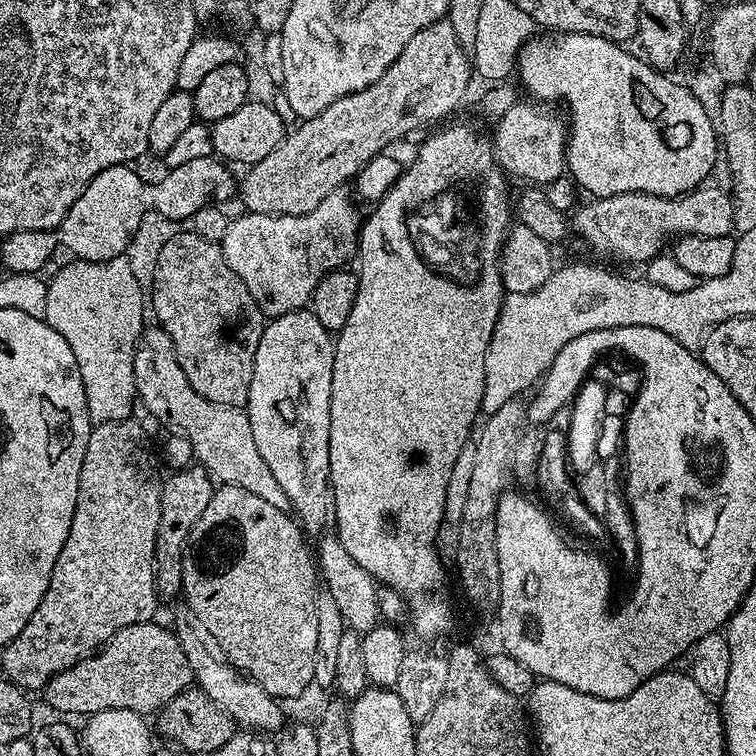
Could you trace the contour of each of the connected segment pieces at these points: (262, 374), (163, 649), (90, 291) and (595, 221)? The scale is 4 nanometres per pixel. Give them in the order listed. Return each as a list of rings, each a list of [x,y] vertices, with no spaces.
[[[301,310],[298,312],[287,312],[281,316],[273,316],[265,323],[264,333],[258,342],[258,350],[254,354],[254,370],[250,378],[250,394],[246,411],[250,418],[250,430],[254,430],[254,442],[258,446],[258,454],[262,454],[266,466],[270,466],[270,474],[274,474],[274,482],[282,486],[282,494],[286,494],[288,499],[288,508],[291,515],[298,521],[301,529],[305,533],[320,534],[329,527],[330,517],[333,515],[332,507],[332,486],[328,475],[330,474],[330,398],[332,397],[332,354],[334,351],[334,340],[329,333],[324,331],[322,322],[310,310]]]
[[[141,622],[118,630],[118,634],[109,638],[99,652],[93,652],[86,659],[80,660],[54,677],[42,690],[42,696],[48,699],[49,706],[56,712],[84,712],[83,714],[108,712],[111,708],[141,714],[159,713],[160,709],[180,692],[185,692],[194,679],[190,662],[186,662],[186,654],[180,645],[180,636],[156,623]]]
[[[124,258],[108,260],[104,263],[71,262],[53,280],[47,281],[48,293],[42,313],[49,327],[60,334],[74,354],[76,369],[80,371],[82,386],[88,407],[88,418],[93,425],[126,420],[133,415],[132,403],[137,403],[134,382],[133,355],[136,342],[146,326],[146,296],[140,293],[140,284],[132,273],[132,268]]]
[[[701,186],[685,192],[683,196],[655,196],[645,192],[623,192],[617,196],[601,196],[589,199],[573,216],[570,216],[570,228],[580,235],[580,240],[596,256],[605,256],[608,260],[629,260],[632,264],[643,266],[655,256],[661,255],[664,243],[681,236],[705,236],[718,238],[733,231],[734,210],[731,195],[720,188]]]

